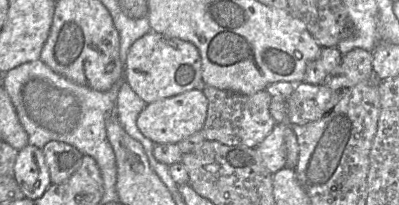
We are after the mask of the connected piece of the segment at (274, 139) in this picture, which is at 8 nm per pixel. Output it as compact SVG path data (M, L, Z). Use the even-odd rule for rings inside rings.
M288 122L276 123L271 133L256 147L271 174L286 166L285 131L290 126Z

